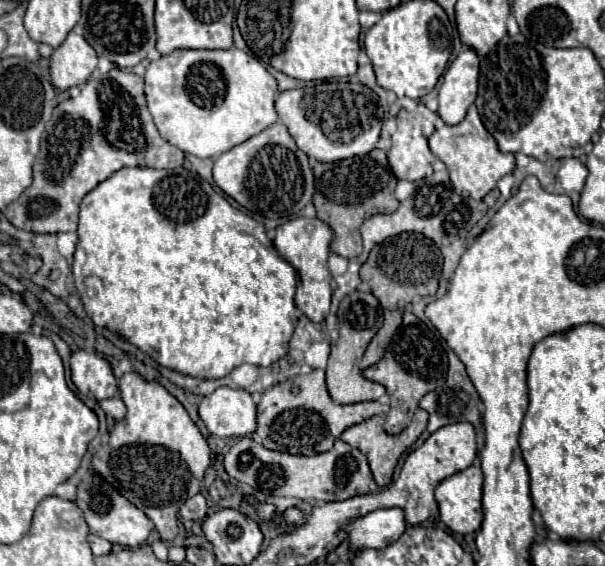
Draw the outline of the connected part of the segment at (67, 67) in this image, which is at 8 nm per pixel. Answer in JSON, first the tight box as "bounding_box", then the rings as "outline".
{"bounding_box":[50,31,98,91],"outline":[[[70,31],[66,41],[54,49],[50,57],[50,77],[52,85],[60,91],[86,83],[96,71],[98,55],[88,45],[88,41],[78,33]]]}

